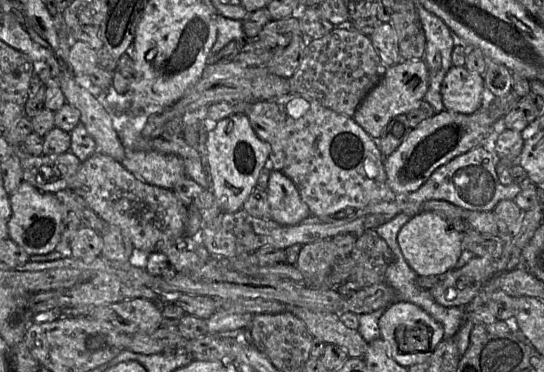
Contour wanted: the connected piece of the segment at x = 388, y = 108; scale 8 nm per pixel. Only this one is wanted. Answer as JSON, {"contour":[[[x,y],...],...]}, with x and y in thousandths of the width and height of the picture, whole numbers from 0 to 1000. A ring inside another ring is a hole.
{"contour":[[[778,159],[763,164],[737,164],[711,180],[695,226],[669,261],[649,312],[686,374],[695,376],[704,347],[730,309],[748,306],[765,290],[779,266],[789,234],[789,194]]]}

